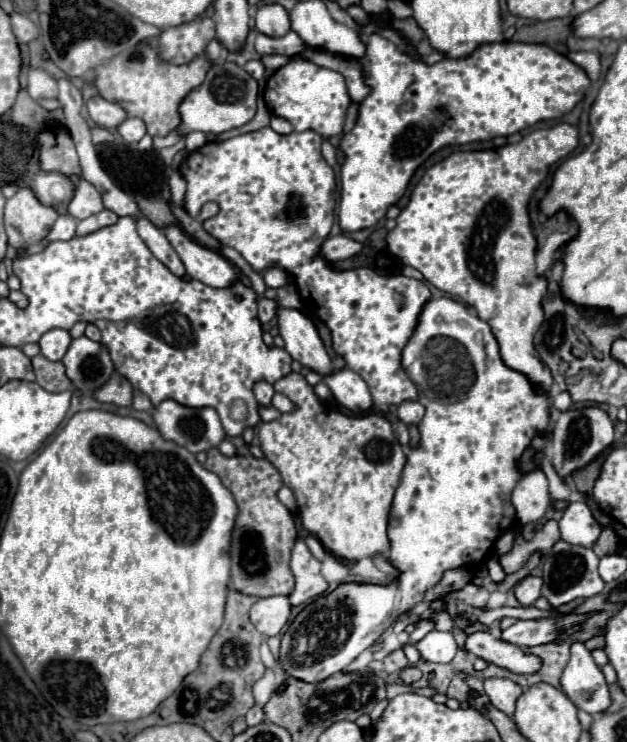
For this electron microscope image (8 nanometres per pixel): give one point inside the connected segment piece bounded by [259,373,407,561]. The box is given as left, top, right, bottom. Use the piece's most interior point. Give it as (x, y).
(343, 471)

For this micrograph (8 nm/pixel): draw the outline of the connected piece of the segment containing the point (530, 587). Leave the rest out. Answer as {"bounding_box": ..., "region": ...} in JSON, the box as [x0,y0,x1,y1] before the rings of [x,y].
{"bounding_box":[515,575,543,607],"region":[[[529,575],[529,577],[525,577],[525,579],[517,585],[515,597],[517,597],[517,601],[519,601],[523,607],[529,607],[529,605],[533,605],[533,603],[541,597],[541,587],[543,587],[543,579]]]}

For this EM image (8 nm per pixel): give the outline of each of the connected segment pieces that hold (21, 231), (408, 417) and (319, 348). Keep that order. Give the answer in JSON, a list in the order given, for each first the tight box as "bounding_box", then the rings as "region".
[{"bounding_box":[5,189,57,249],"region":[[[19,189],[5,205],[5,231],[9,245],[15,249],[29,249],[31,245],[37,245],[47,239],[57,217],[57,211],[41,205],[31,189]]]},{"bounding_box":[397,401,425,425],"region":[[[407,401],[401,403],[397,409],[397,417],[405,423],[405,425],[417,425],[425,415],[425,407],[419,401]]]},{"bounding_box":[277,307,335,377],"region":[[[281,307],[277,315],[279,315],[279,333],[285,341],[287,353],[309,371],[315,371],[323,377],[333,375],[335,369],[313,321],[297,309]]]}]

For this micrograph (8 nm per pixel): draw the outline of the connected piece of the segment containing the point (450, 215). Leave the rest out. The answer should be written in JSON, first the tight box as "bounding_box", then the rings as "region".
{"bounding_box":[385,123,577,395],"region":[[[559,123],[551,129],[535,129],[531,133],[527,133],[517,145],[505,145],[501,149],[489,149],[489,151],[457,151],[453,155],[449,155],[447,159],[443,159],[441,163],[433,165],[431,169],[425,171],[425,175],[421,177],[421,181],[415,185],[415,189],[411,191],[411,197],[409,197],[409,203],[407,207],[399,213],[399,217],[395,219],[397,225],[395,229],[391,229],[385,237],[387,241],[387,251],[389,255],[399,263],[399,265],[409,265],[417,271],[421,271],[421,275],[425,277],[425,281],[429,281],[431,285],[435,285],[437,289],[441,291],[447,291],[455,297],[459,297],[463,303],[471,305],[477,315],[489,323],[497,343],[499,343],[499,353],[501,353],[501,359],[503,363],[509,367],[509,369],[515,369],[519,373],[523,373],[529,383],[537,389],[537,393],[545,393],[545,395],[551,395],[551,385],[553,385],[553,379],[551,379],[551,371],[547,371],[547,367],[543,367],[541,359],[539,359],[539,353],[535,351],[533,347],[533,335],[535,331],[539,329],[539,323],[543,323],[543,309],[541,309],[541,301],[543,301],[543,295],[547,291],[547,281],[543,277],[537,277],[535,275],[535,237],[531,233],[531,223],[529,223],[529,215],[527,215],[527,201],[531,197],[531,193],[535,191],[535,187],[547,177],[547,171],[549,171],[549,165],[567,157],[575,147],[577,147],[577,127],[571,127],[567,123]]]}

